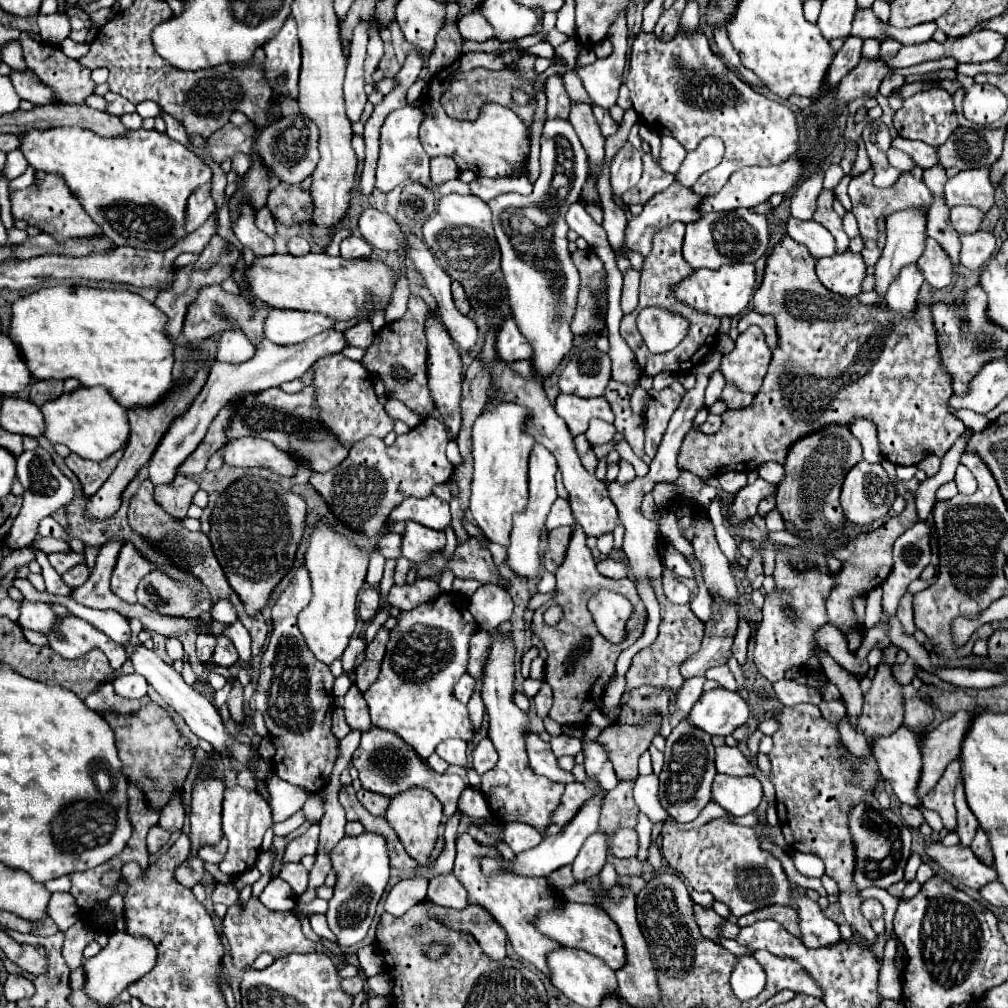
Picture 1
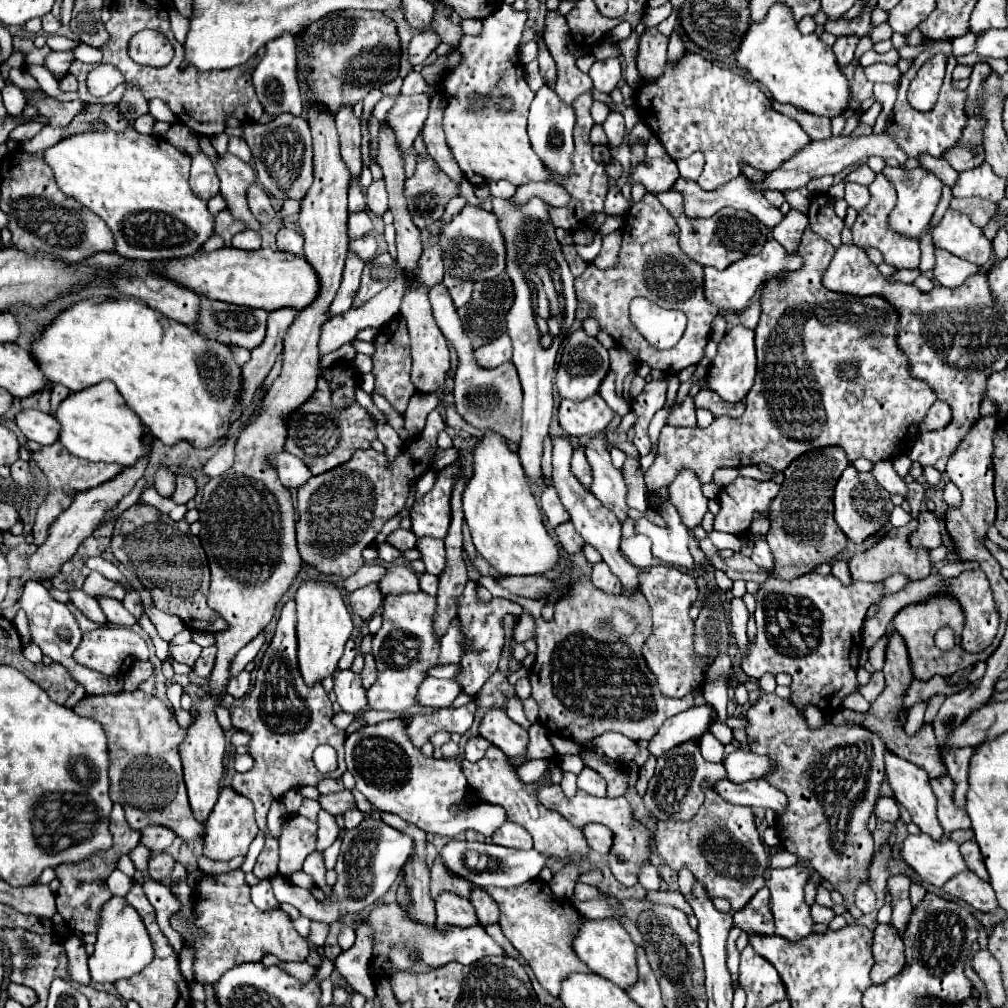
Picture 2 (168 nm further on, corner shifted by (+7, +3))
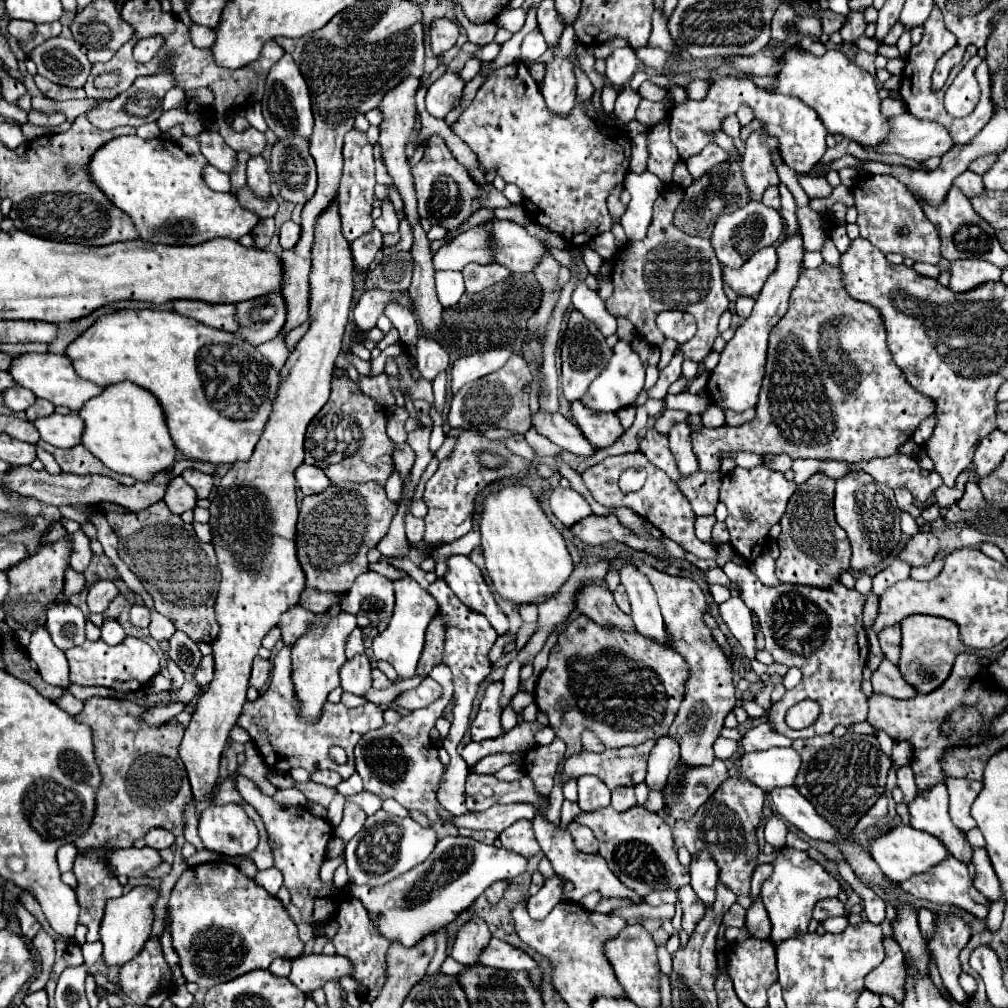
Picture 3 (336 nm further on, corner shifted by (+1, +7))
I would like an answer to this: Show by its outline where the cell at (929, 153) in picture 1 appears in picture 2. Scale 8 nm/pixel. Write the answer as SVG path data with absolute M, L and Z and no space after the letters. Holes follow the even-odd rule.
M922 156L922 168L934 172L946 186L954 186L958 180L958 172L944 160L944 158L934 158L934 156Z

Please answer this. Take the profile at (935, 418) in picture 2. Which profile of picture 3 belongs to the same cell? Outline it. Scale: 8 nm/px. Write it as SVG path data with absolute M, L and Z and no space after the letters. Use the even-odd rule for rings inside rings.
M934 412L932 416L928 416L928 418L918 426L918 430L914 432L914 442L916 442L918 446L922 446L922 444L932 436L934 426L936 426L936 412Z

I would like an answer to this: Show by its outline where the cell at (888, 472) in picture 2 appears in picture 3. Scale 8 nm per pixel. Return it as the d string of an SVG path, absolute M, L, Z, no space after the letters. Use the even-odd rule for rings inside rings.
M896 488L894 494L896 494L896 502L898 502L898 508L900 508L900 510L910 512L914 518L918 518L918 516L922 514L922 510L914 506L914 496L910 494L908 488Z

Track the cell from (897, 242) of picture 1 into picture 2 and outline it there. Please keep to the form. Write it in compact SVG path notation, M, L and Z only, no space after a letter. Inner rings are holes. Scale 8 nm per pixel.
M884 166L882 174L894 184L896 192L898 192L898 204L890 214L890 228L902 236L910 236L910 238L920 238L920 234L926 230L928 222L932 220L936 206L940 202L940 194L942 194L942 182L938 180L938 176L934 176L932 172L928 172L926 168L914 168L914 170L906 170L904 166Z

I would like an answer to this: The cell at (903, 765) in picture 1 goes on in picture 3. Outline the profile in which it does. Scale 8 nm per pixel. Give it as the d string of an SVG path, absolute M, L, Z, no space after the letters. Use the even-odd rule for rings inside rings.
M938 782L928 790L922 790L908 804L910 826L930 832L950 848L950 854L960 862L968 864L972 858L972 846L962 836L962 832L952 824L948 816L948 792L946 784Z

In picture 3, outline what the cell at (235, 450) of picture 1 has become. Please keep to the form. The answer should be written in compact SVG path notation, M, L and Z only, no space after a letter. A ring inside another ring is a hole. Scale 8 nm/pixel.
M302 464L296 468L294 472L294 478L298 482L298 488L302 490L302 494L316 494L316 492L322 492L324 488L328 488L330 480L328 476L324 476L322 468L316 468L312 464Z

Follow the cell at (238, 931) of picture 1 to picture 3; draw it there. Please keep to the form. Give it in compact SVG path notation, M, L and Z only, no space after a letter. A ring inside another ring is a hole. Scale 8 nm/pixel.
M216 860L190 866L172 888L168 908L182 974L200 988L212 988L244 972L268 968L278 956L292 960L304 952L304 942L298 938L298 930L280 900L268 896L264 888L228 862ZM236 936L240 944L236 944Z

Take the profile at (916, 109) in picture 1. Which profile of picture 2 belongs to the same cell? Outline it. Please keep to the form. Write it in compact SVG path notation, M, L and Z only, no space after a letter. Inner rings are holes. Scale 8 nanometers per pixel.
M932 40L924 50L922 54L918 54L914 60L912 60L912 66L906 74L902 74L900 82L898 82L898 98L896 98L896 104L892 108L892 114L888 116L888 122L886 122L886 130L896 138L896 142L900 144L900 148L910 156L910 158L916 158L916 156L922 156L922 154L930 154L930 156L942 156L948 148L952 148L956 142L958 142L958 136L962 134L962 128L966 128L966 112L964 112L964 102L966 102L966 90L956 90L952 86L952 70L956 66L956 58L952 54L952 42L950 40ZM938 52L944 52L948 54L948 66L946 66L945 78L941 86L938 102L936 106L930 110L930 112L920 112L920 110L914 110L910 106L910 102L906 100L906 92L908 92L908 86L910 82L914 80L916 72L920 70L920 66L934 54Z

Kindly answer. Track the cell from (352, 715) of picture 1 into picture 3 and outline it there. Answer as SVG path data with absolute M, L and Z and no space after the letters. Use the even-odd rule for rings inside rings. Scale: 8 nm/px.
M360 654L360 656L354 656L352 660L346 660L346 664L340 668L340 682L344 692L364 696L372 688L368 656Z

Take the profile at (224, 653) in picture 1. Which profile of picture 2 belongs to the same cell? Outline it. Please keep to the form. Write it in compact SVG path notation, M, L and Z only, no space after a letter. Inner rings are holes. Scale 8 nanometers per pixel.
M208 646L200 652L196 664L194 664L194 672L200 676L200 678L208 678L212 668L214 668L214 660L216 660L216 646Z

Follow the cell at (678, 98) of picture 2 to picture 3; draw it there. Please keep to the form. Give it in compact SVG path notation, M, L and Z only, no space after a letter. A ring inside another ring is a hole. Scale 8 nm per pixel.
M722 76L714 80L708 88L706 98L702 100L690 100L686 98L680 104L672 104L668 110L668 124L670 124L670 140L678 148L678 154L682 160L688 160L694 154L700 154L704 146L714 142L714 136L720 132L722 120L728 114L736 114L740 106L748 106L754 112L754 118L764 124L764 130L768 136L778 140L778 150L786 166L790 166L796 172L808 172L812 166L820 162L820 158L826 152L826 134L828 130L820 124L820 118L816 118L816 112L808 108L806 104L796 102L792 96L784 94L770 94L764 88L758 88L752 78L748 76Z

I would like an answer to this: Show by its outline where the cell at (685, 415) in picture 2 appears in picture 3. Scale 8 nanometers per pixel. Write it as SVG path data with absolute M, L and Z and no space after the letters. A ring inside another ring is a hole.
M664 410L662 416L656 420L656 426L654 428L658 432L664 432L667 435L674 424L688 422L688 418L690 418L690 414L688 412L682 412L682 410Z

